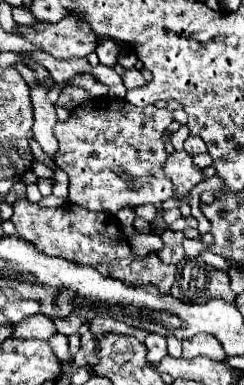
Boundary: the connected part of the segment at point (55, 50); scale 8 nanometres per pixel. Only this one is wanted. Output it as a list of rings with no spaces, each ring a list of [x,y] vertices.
[[[65,16],[55,24],[35,22],[33,26],[17,26],[17,32],[57,60],[85,58],[97,46],[93,30],[73,16]]]

